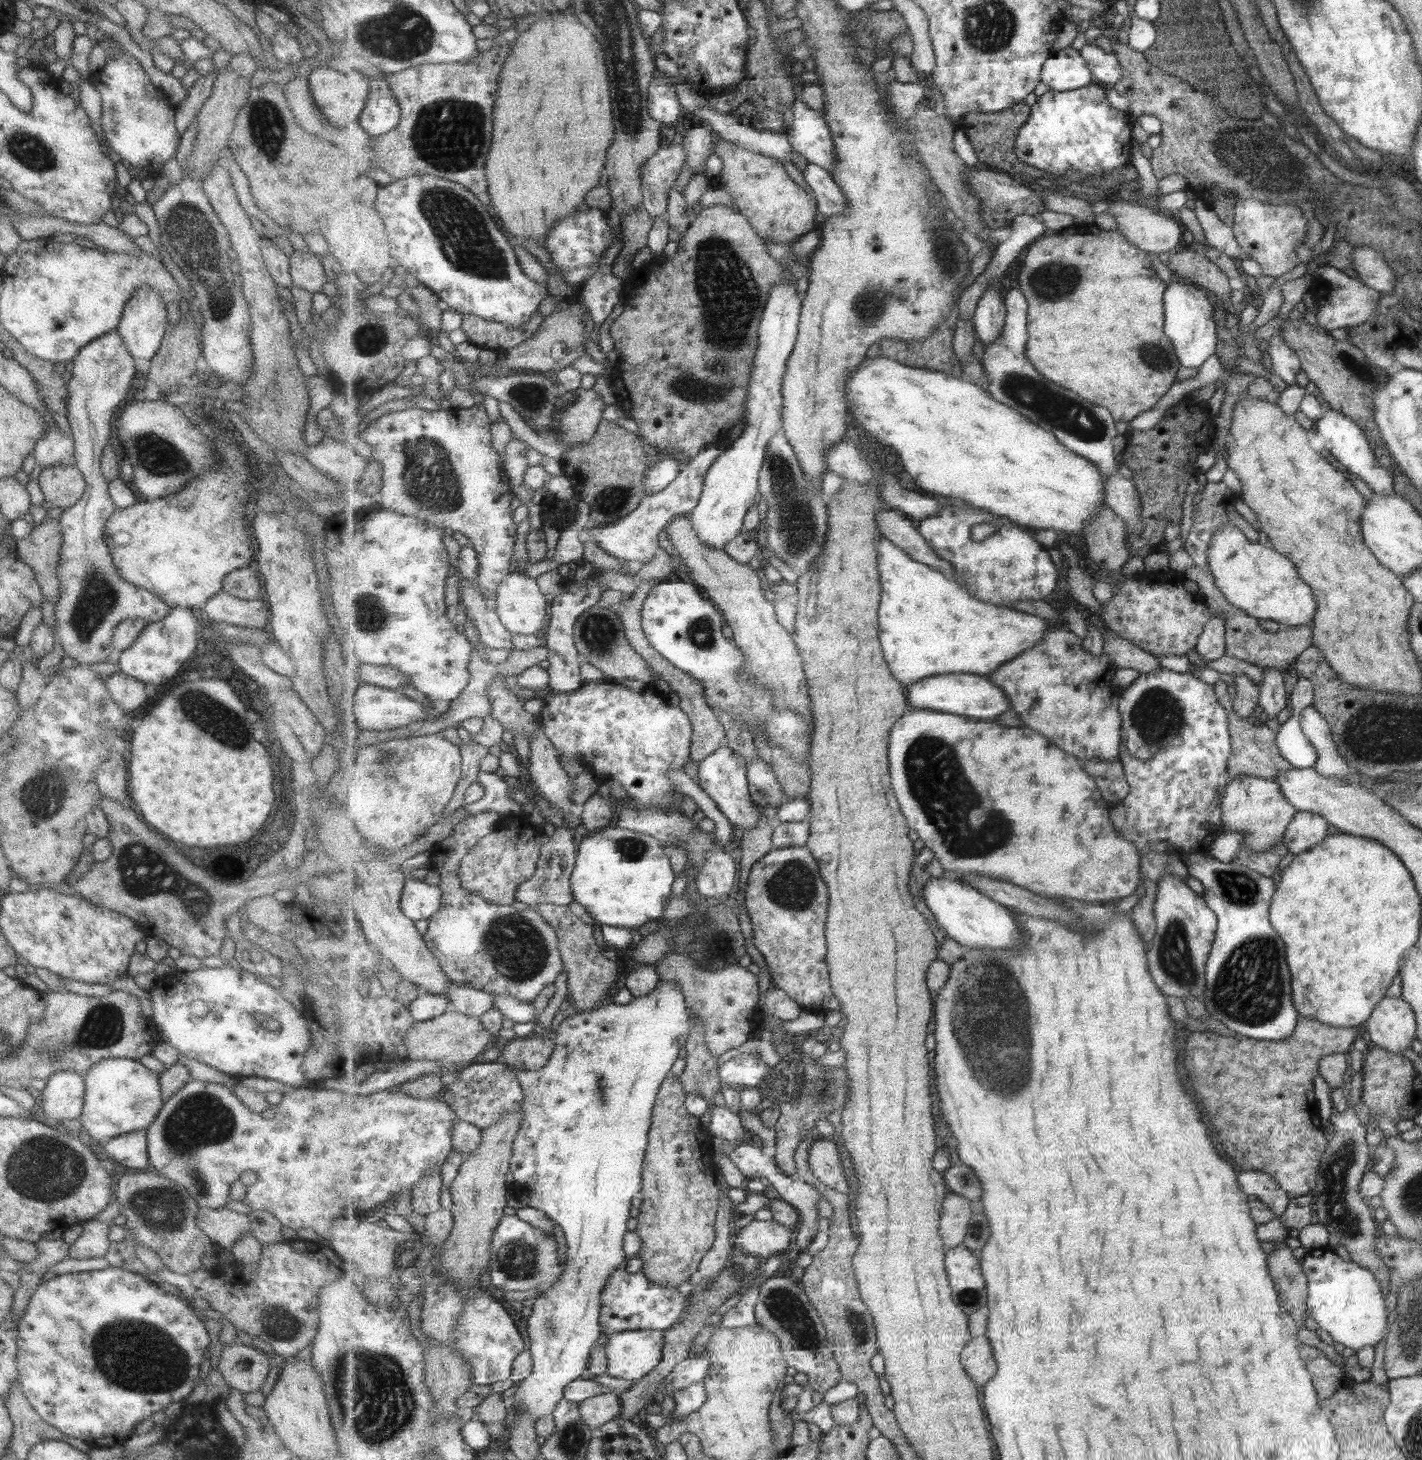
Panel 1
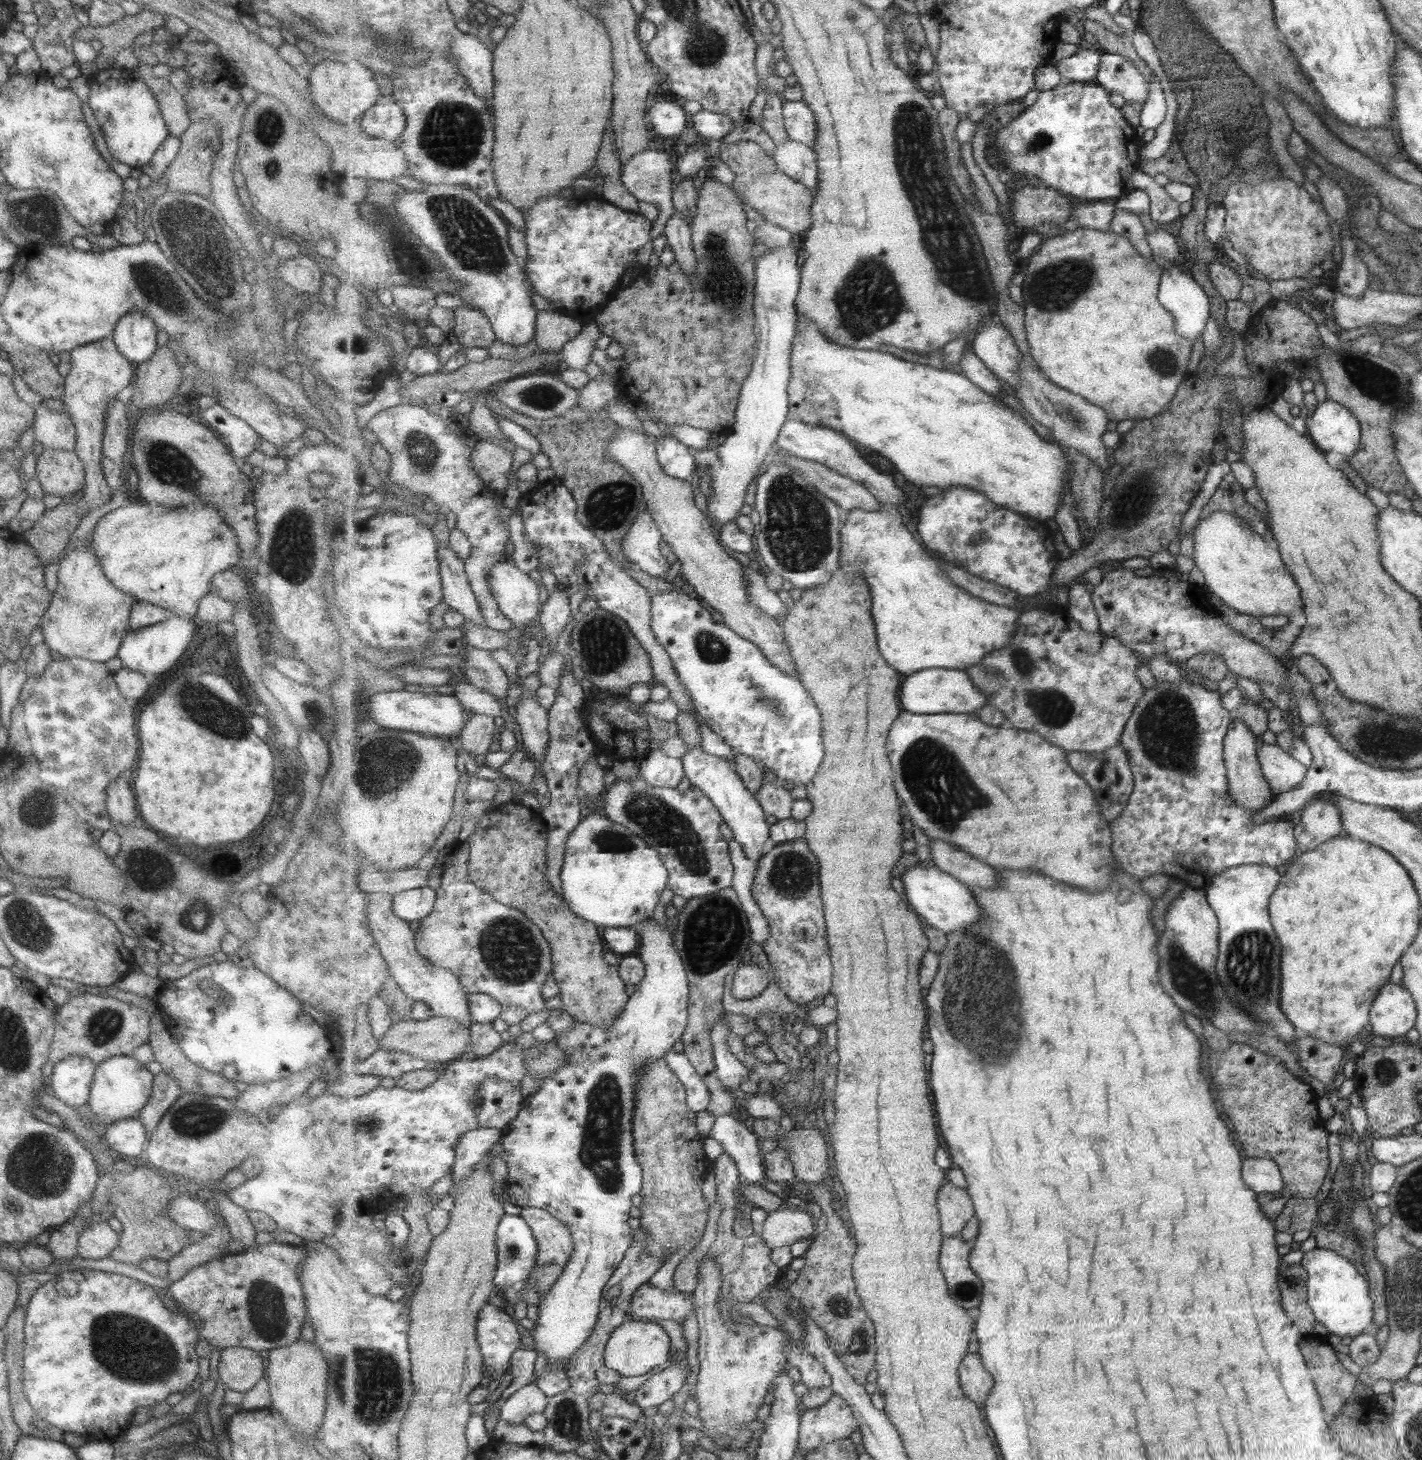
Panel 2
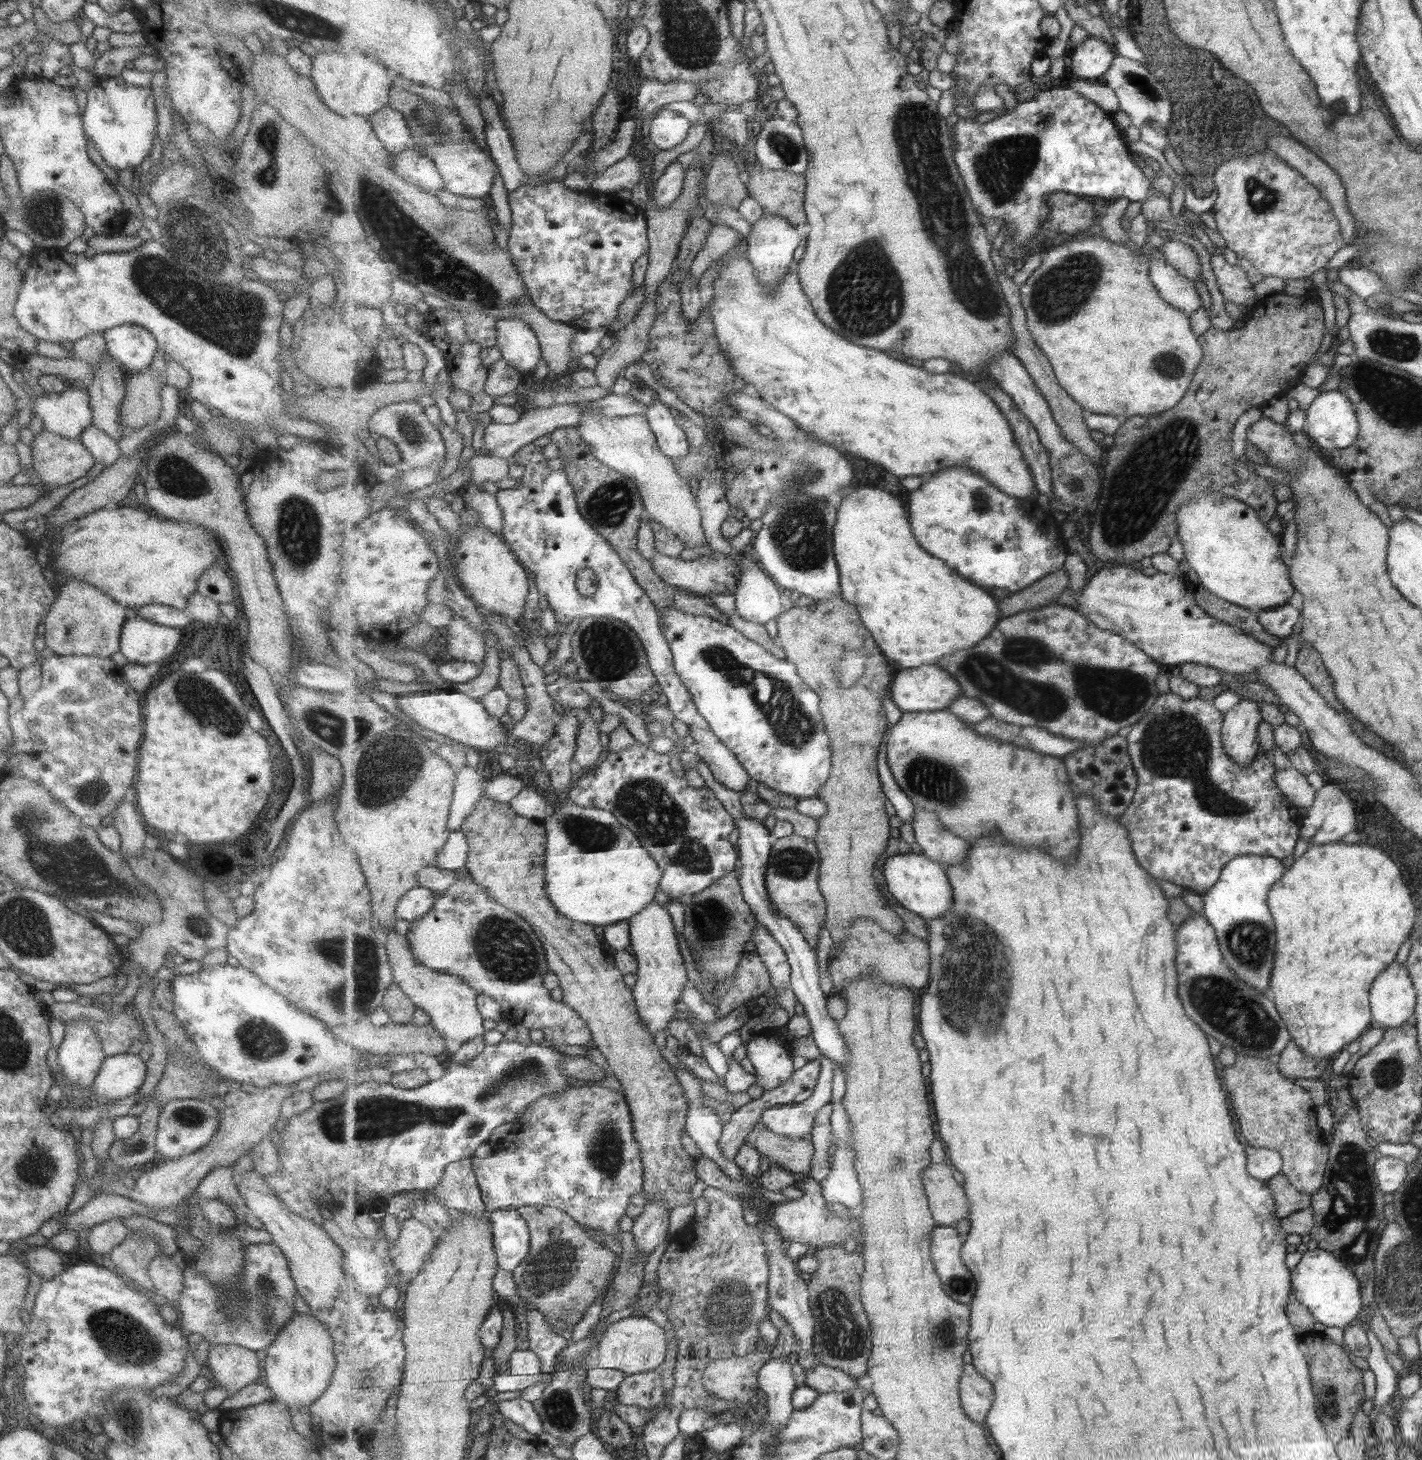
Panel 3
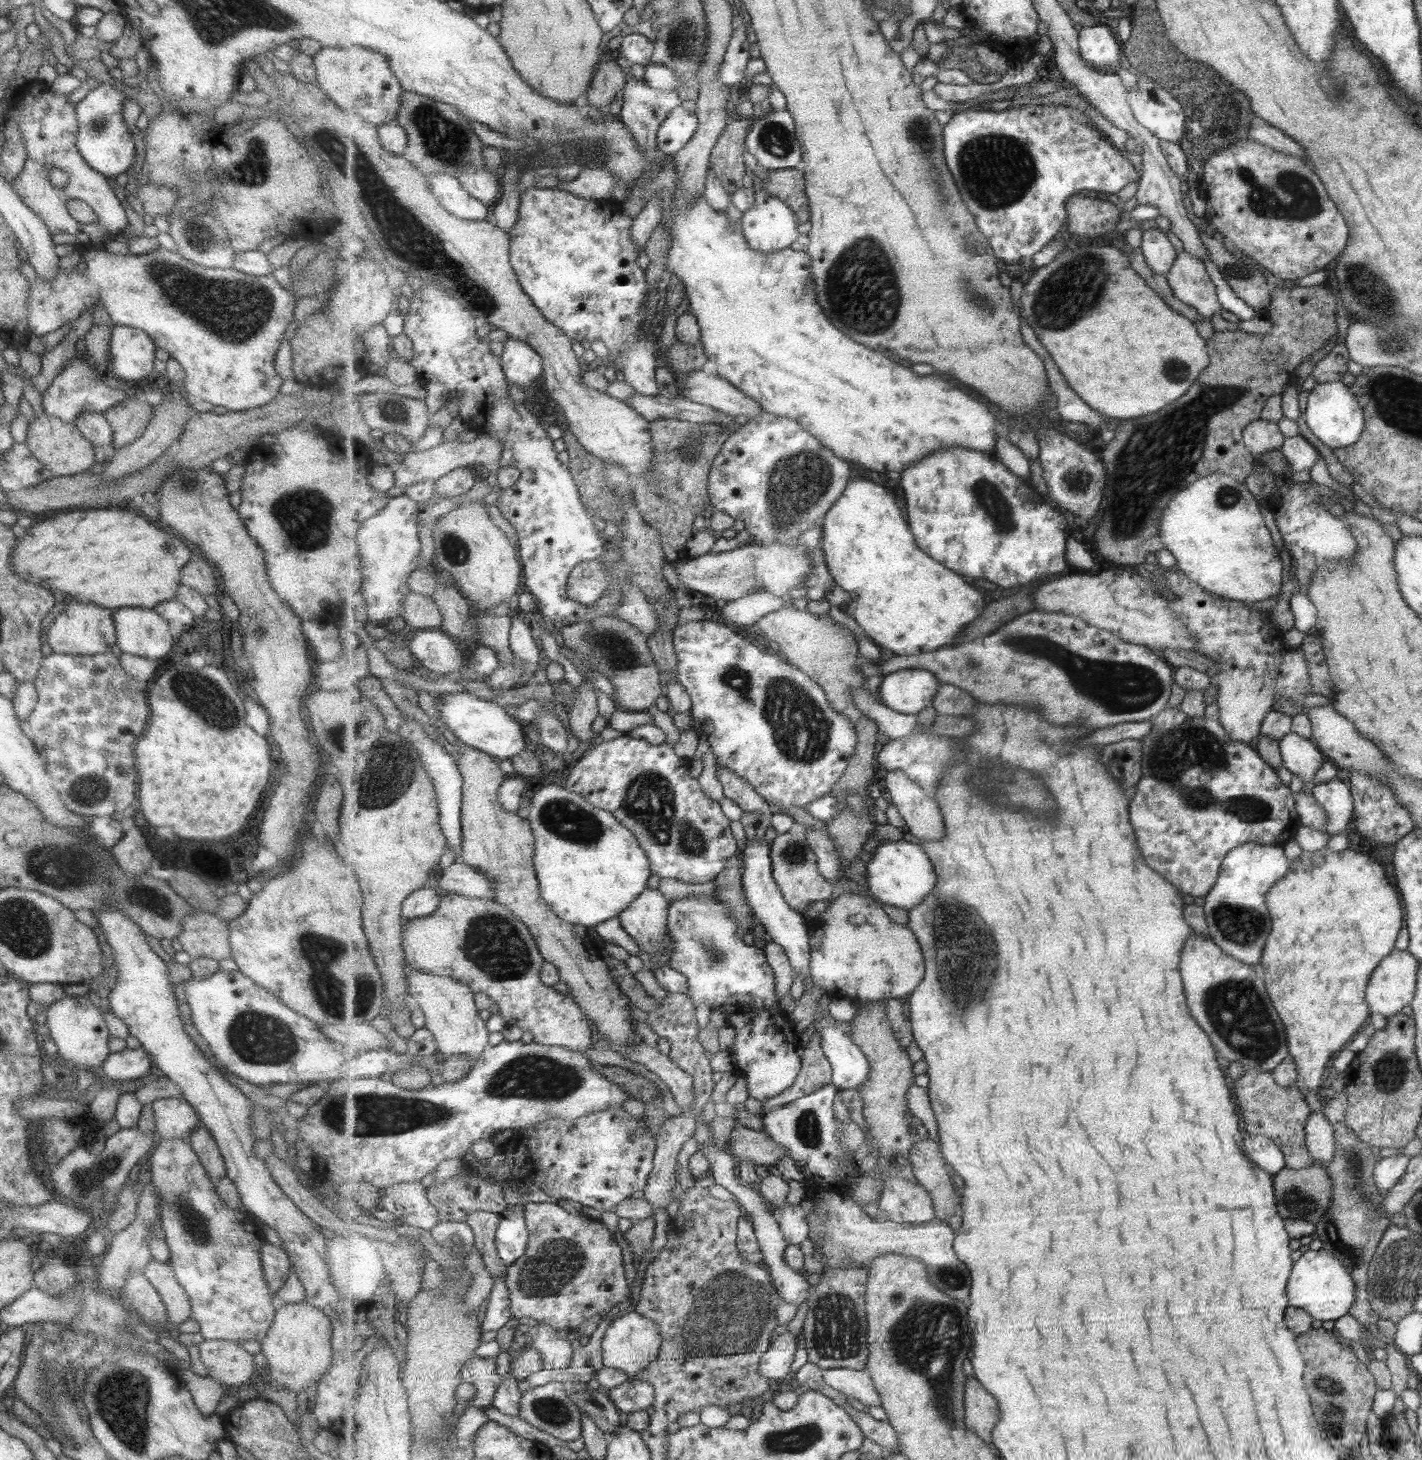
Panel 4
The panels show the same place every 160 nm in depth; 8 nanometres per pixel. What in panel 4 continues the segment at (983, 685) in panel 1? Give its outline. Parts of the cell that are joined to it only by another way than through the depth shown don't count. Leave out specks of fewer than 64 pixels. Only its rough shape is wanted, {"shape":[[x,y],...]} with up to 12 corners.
{"shape":[[928,670],[884,676],[883,705],[918,715],[933,705],[940,680]]}

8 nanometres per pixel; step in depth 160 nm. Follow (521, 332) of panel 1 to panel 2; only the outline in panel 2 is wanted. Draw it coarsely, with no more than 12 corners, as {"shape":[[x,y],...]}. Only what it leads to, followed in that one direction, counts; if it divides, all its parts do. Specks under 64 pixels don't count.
{"shape":[[453,309],[453,333],[464,347],[487,349],[497,340],[483,311]]}

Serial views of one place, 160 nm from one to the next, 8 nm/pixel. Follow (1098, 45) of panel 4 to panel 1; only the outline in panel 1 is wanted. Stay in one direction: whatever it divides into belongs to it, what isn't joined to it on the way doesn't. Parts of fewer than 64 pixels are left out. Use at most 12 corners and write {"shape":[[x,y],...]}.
{"shape":[[1066,47],[1051,55],[1041,83],[1053,92],[1095,81],[1081,50]]}

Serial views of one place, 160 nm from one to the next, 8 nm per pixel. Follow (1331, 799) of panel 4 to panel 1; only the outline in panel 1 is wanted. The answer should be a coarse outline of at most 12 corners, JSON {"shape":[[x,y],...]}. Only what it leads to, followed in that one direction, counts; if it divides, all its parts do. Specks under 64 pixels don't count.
{"shape":[[1296,811],[1282,838],[1298,855],[1321,843],[1328,821]]}

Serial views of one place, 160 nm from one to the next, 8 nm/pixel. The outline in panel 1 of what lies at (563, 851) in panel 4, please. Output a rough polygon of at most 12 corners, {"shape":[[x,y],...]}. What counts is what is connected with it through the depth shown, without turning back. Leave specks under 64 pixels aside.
{"shape":[[589,832],[571,878],[600,926],[638,929],[674,896],[668,849]]}

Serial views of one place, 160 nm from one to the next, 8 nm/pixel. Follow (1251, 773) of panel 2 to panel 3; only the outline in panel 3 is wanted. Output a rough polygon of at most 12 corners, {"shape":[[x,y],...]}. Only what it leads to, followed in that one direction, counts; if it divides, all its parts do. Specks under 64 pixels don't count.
{"shape":[[1260,706],[1224,712],[1224,751],[1243,768],[1259,751]]}

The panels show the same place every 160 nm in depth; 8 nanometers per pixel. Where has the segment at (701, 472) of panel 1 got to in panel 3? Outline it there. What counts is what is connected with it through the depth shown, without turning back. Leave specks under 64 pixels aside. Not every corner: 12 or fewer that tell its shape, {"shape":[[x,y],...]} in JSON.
{"shape":[[713,551],[697,560],[661,554],[654,570],[692,594],[736,592],[737,561]]}

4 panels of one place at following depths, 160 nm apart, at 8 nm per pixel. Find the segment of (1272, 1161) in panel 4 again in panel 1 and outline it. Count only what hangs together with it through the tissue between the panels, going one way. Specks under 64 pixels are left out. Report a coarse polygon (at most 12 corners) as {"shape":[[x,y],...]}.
{"shape":[[1241,1171],[1237,1186],[1279,1218],[1288,1203],[1271,1175]]}

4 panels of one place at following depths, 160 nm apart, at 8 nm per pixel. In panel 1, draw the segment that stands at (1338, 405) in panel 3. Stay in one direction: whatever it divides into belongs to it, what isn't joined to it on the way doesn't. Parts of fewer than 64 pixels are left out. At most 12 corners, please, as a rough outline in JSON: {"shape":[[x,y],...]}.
{"shape":[[1331,408],[1314,421],[1324,449],[1372,493],[1393,493],[1392,477],[1373,470],[1364,432]]}

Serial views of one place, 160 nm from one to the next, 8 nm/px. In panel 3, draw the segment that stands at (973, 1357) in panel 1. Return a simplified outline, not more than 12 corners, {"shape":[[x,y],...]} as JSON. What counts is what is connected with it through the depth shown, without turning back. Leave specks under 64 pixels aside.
{"shape":[[967,1363],[962,1405],[971,1420],[986,1425],[996,1401],[993,1384]]}

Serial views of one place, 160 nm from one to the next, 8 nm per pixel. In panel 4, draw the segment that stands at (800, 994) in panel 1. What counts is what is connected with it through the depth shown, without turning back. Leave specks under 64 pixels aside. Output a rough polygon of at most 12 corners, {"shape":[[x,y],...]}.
{"shape":[[804,830],[777,835],[770,849],[775,880],[803,915],[830,898]]}

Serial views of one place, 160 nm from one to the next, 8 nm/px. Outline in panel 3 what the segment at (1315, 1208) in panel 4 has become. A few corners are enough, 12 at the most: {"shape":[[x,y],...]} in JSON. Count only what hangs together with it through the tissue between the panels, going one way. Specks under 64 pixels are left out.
{"shape":[[1281,1172],[1266,1182],[1275,1214],[1289,1216],[1311,1204]]}

